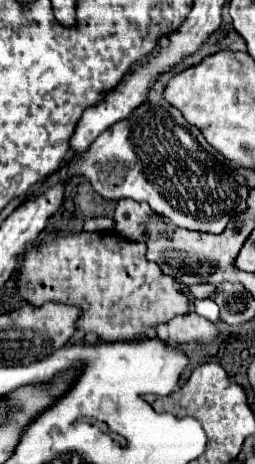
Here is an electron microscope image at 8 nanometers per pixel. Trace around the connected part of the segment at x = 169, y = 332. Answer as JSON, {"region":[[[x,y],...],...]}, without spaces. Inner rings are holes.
{"region":[[[187,313],[171,319],[169,323],[157,327],[157,337],[165,343],[199,343],[199,345],[211,345],[219,335],[219,329],[215,323],[203,319],[197,313]]]}

